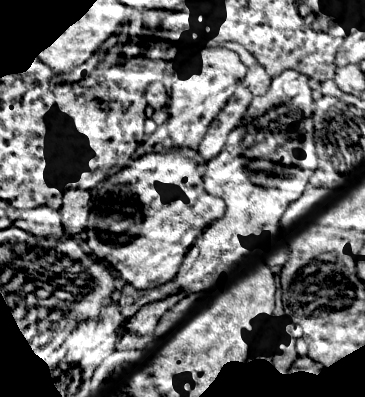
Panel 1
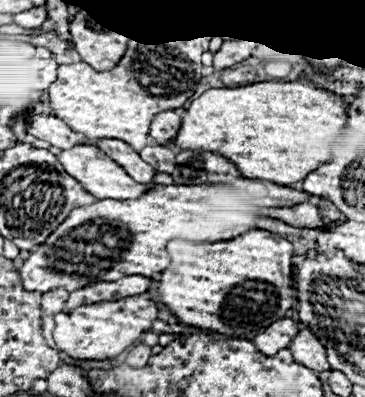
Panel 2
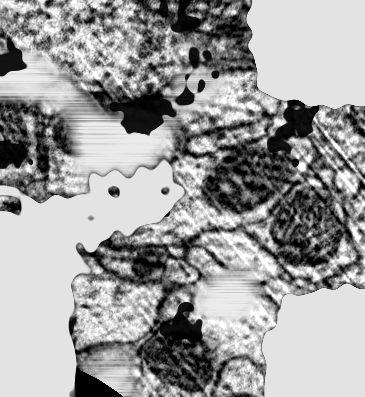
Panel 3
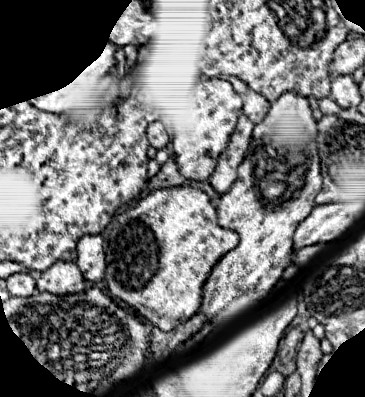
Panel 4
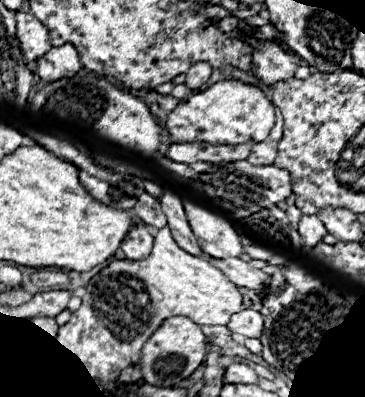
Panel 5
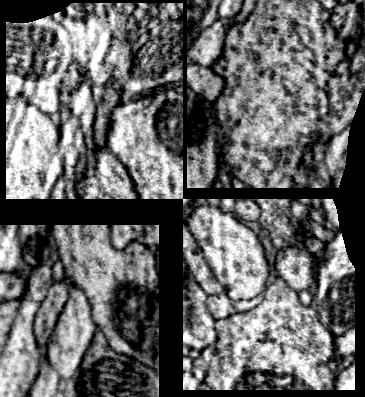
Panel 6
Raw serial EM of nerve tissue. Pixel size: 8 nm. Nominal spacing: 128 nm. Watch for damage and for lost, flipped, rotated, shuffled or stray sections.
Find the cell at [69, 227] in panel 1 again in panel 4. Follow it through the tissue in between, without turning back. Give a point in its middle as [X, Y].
[92, 258]

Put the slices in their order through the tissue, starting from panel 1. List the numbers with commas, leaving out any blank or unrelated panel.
1, 2, 3, 6, 5, 4

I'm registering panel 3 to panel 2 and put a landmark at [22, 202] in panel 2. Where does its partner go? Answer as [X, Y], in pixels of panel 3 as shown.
[316, 225]

